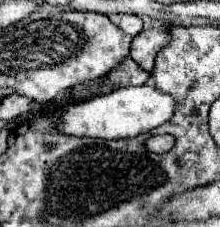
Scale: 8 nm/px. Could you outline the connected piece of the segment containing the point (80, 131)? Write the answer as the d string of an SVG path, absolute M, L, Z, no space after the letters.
M124 87L106 95L92 97L88 101L70 103L60 111L56 131L70 137L98 137L98 139L126 139L146 133L162 123L166 123L174 113L174 99L160 93L156 87Z

